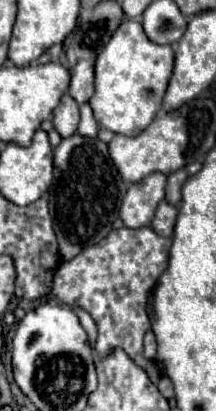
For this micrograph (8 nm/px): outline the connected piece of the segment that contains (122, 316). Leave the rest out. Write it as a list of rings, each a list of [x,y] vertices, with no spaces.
[[[143,226],[137,230],[119,228],[111,230],[107,238],[101,242],[83,248],[75,258],[63,262],[53,280],[53,298],[55,302],[63,302],[73,306],[73,300],[79,308],[89,312],[97,324],[99,336],[95,342],[97,354],[103,358],[115,346],[123,348],[129,358],[141,366],[153,384],[159,382],[161,374],[153,360],[143,356],[143,336],[151,328],[151,320],[147,314],[149,292],[157,284],[159,276],[167,268],[171,238],[163,238],[155,234],[151,226]]]

